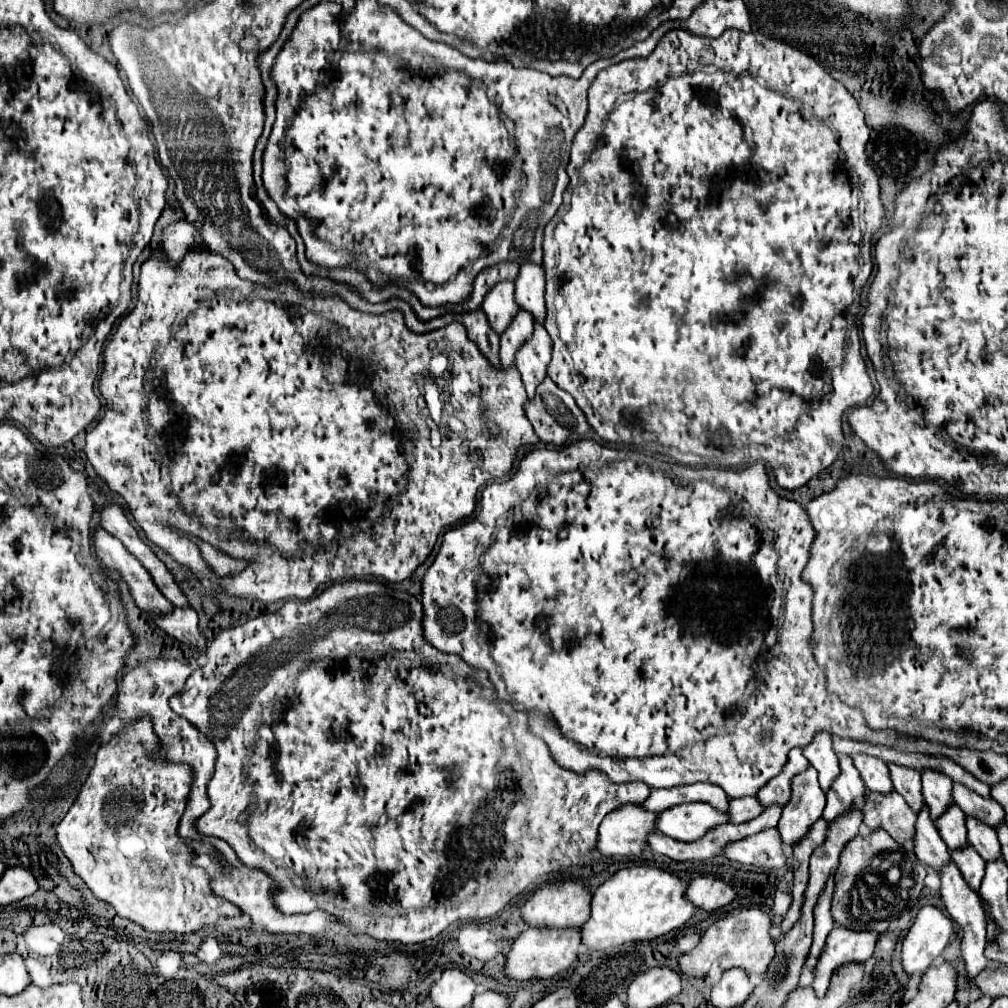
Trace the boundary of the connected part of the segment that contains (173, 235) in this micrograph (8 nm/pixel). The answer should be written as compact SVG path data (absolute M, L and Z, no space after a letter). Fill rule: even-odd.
M184 219L178 223L172 223L164 229L162 233L162 247L166 249L168 257L174 259L176 263L184 257L184 253L194 245L194 243L204 243L200 233L198 233L198 223L190 225Z

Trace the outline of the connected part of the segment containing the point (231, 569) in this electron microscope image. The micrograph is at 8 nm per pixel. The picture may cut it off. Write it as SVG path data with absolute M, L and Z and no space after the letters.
M200 541L198 545L200 545L200 549L202 549L204 559L210 563L210 567L214 569L214 573L216 573L216 575L232 575L232 573L238 573L238 571L242 571L242 569L246 567L246 563L244 563L244 561L228 559L224 553L216 551L216 549L214 549L214 547L210 547L210 545L204 545L202 541Z

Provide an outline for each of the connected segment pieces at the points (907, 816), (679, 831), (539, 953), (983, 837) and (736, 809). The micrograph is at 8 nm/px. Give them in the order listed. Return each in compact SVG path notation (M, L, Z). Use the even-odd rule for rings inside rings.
M866 791L862 813L864 823L870 829L886 829L898 843L912 841L916 813L910 811L910 805L896 791L890 791L890 795L874 795L874 791Z
M686 803L658 813L656 831L678 841L696 841L720 823L726 823L726 815L708 803Z
M528 927L512 945L504 973L510 979L516 981L528 981L528 979L550 979L568 967L578 959L578 947L582 945L582 935L578 935L578 929L566 927L566 929L550 929L550 931L538 931L538 927Z
M966 817L966 829L970 845L980 853L982 859L992 861L1000 857L1000 843L992 827L986 827L986 823L978 823L978 819L974 817Z
M742 797L742 799L730 799L730 811L726 811L726 815L730 815L732 823L744 823L758 817L762 809L764 807L758 803L758 799Z

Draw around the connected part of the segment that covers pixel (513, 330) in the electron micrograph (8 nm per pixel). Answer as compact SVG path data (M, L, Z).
M518 309L514 315L514 323L500 335L500 363L502 367L510 367L514 363L514 353L522 347L522 343L532 335L534 321L528 311Z

